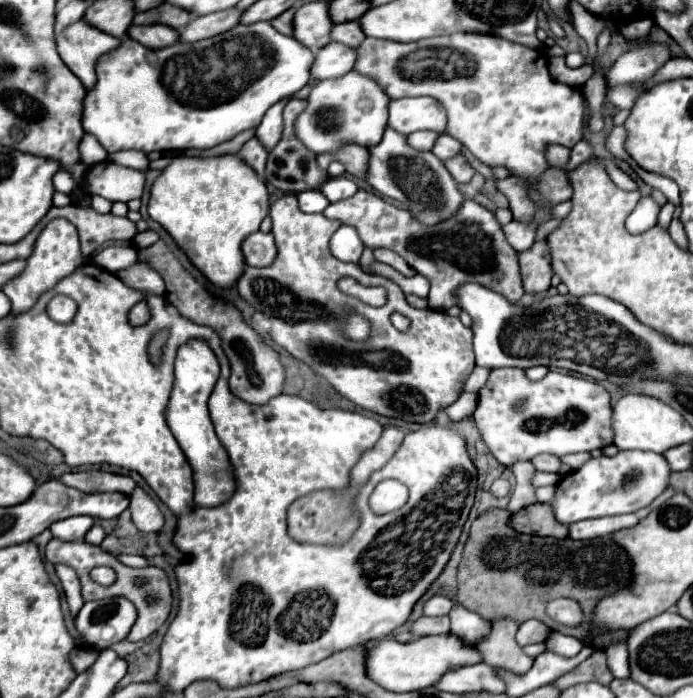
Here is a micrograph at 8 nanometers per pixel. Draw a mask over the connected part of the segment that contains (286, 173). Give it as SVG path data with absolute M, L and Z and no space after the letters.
M298 98L288 100L288 104L284 106L283 110L284 130L282 138L268 156L265 168L266 181L282 192L298 194L304 190L316 190L328 180L328 174L316 166L316 156L312 152L308 152L304 148L304 144L294 136L294 120L304 110L304 106L306 106L306 100L298 100Z

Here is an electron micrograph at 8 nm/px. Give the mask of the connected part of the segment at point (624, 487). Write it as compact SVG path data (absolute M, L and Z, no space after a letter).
M628 450L618 452L612 458L590 458L582 468L562 476L562 480L556 484L556 494L550 506L554 510L554 518L560 524L572 524L586 518L630 514L650 506L666 490L668 478L668 462L654 452Z

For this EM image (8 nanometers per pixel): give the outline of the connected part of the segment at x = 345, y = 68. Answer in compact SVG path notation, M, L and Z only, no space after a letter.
M330 42L318 50L318 54L310 66L310 72L316 80L340 78L342 74L352 70L354 56L356 56L354 48L348 48L338 42Z

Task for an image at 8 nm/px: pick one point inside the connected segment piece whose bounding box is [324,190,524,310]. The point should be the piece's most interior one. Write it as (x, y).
(470, 247)

